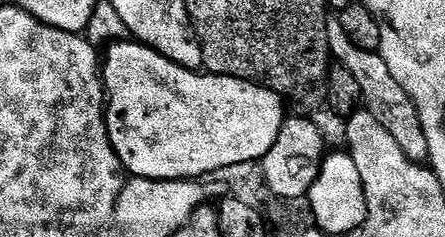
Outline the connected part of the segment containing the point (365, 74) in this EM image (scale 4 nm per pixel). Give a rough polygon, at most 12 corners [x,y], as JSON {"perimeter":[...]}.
{"perimeter":[[328,20],[331,58],[356,75],[365,112],[376,115],[408,159],[429,158],[408,91],[381,52],[356,47]]}

